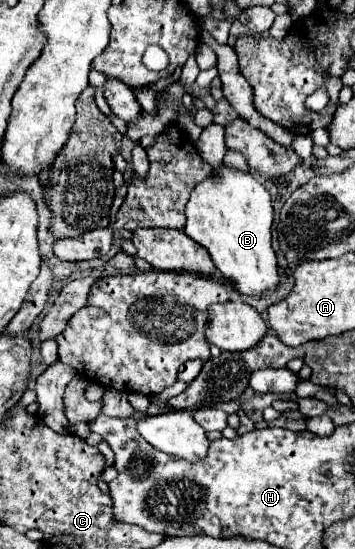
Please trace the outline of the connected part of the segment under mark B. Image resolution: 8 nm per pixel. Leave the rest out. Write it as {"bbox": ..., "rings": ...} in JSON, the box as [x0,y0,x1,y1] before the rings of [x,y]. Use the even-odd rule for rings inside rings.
{"bbox":[182,165,282,297],"rings":[[[224,165],[192,191],[182,233],[208,249],[214,265],[238,295],[266,297],[282,285],[276,251],[272,247],[272,221],[274,207],[270,193],[252,175],[232,171]]]}

